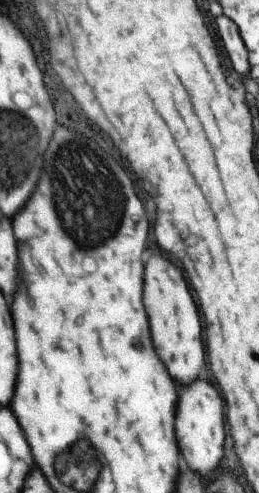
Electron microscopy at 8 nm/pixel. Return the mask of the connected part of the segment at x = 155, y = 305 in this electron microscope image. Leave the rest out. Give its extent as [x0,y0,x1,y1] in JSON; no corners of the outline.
[146,254,204,384]

